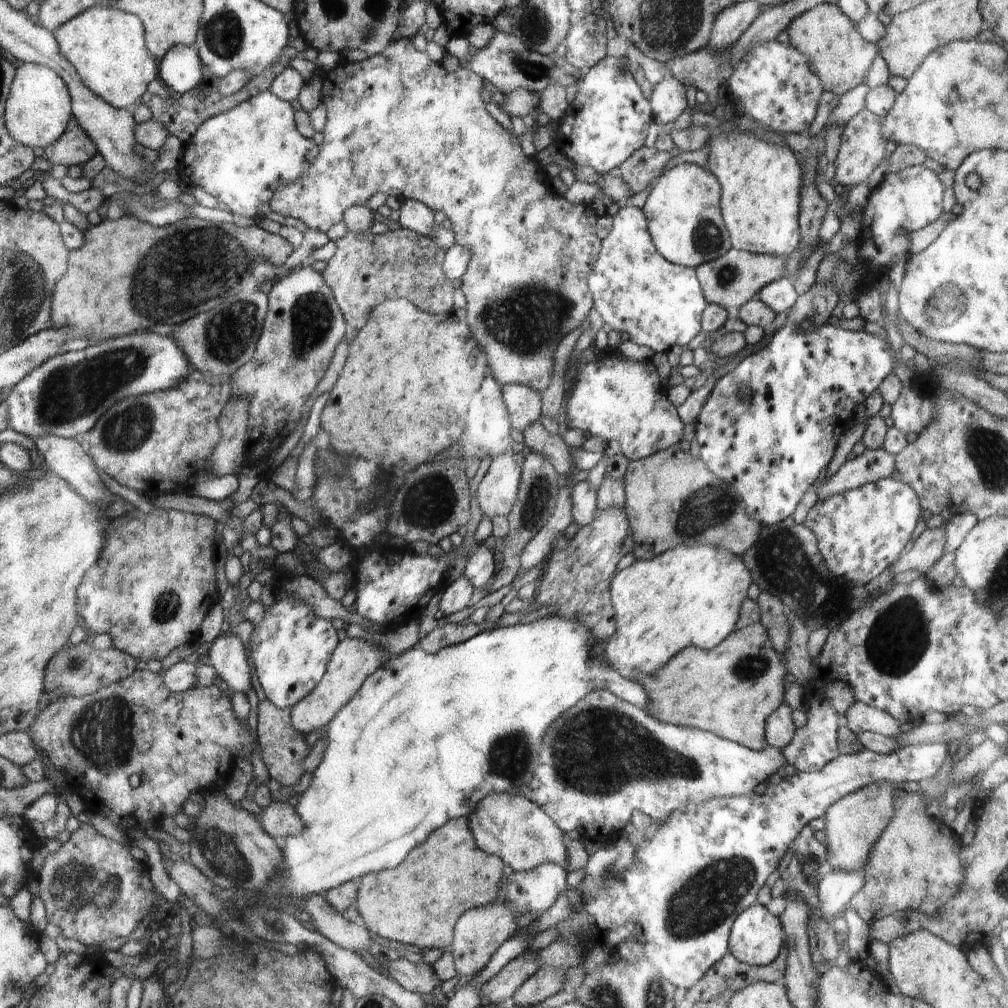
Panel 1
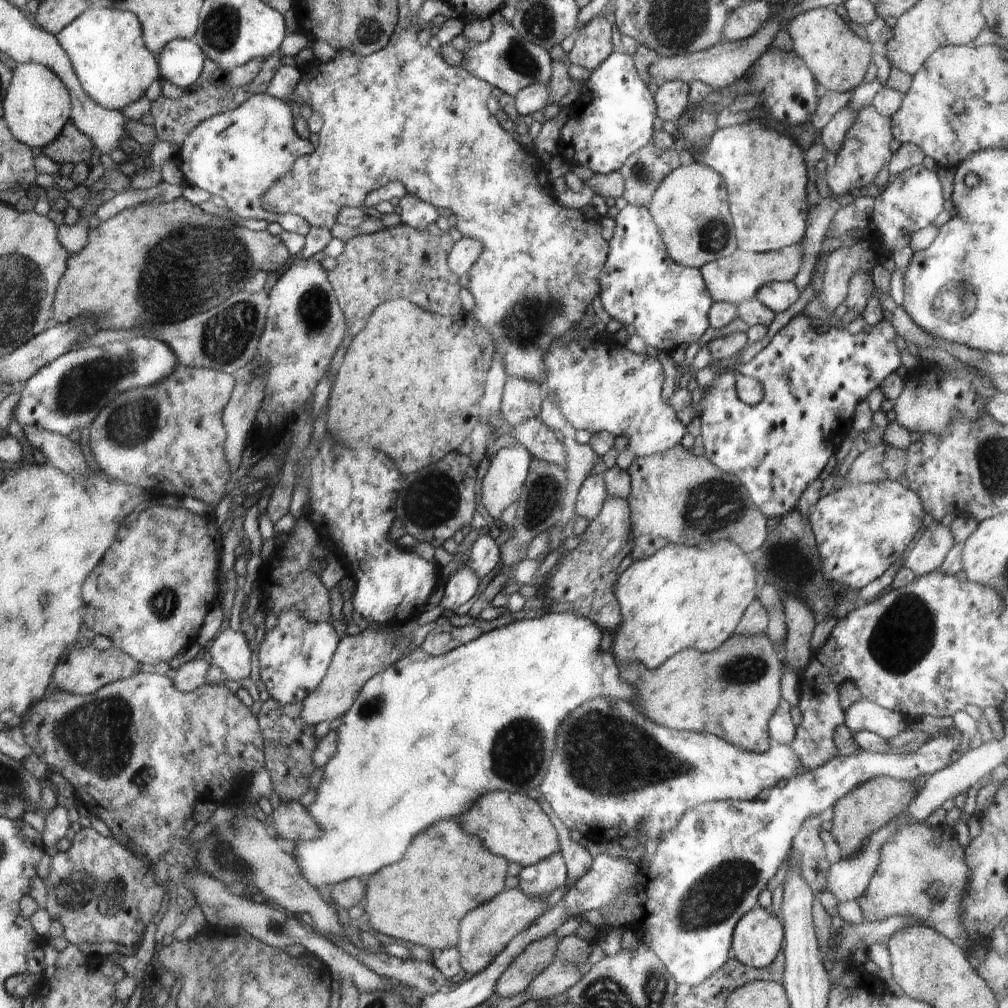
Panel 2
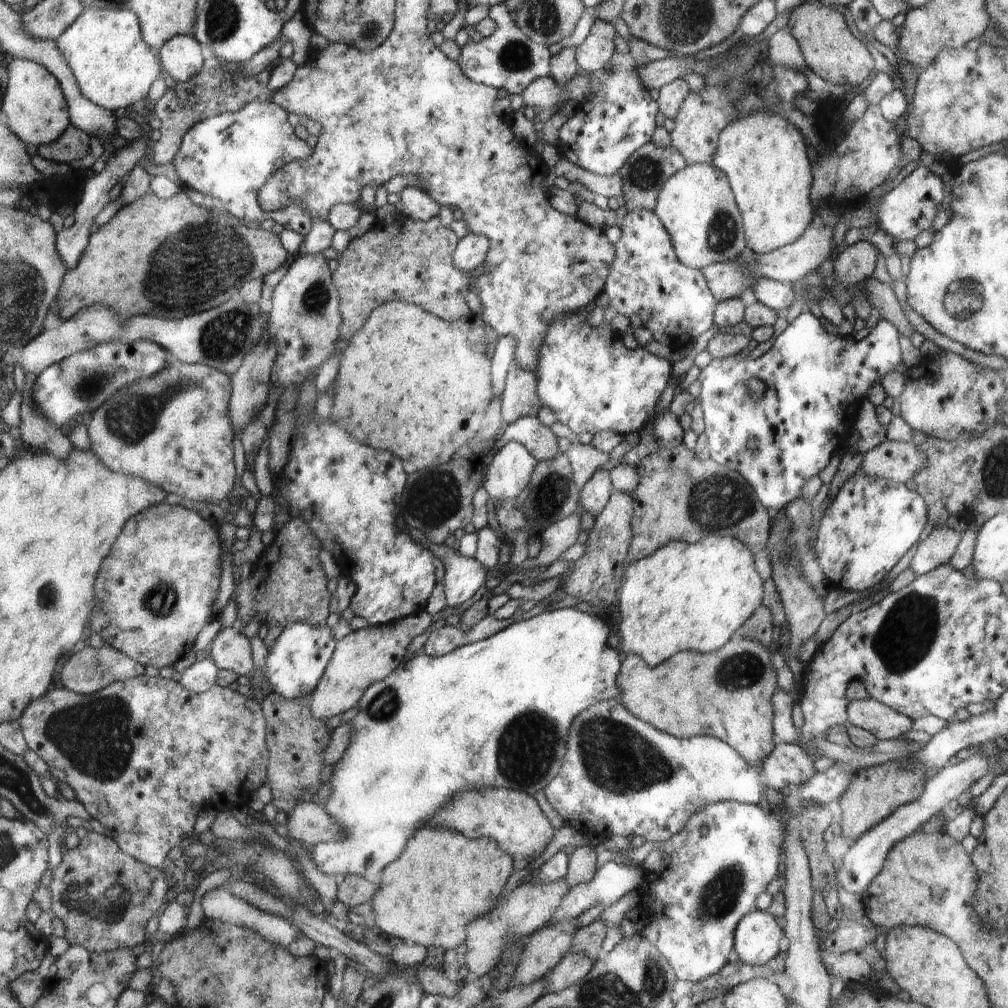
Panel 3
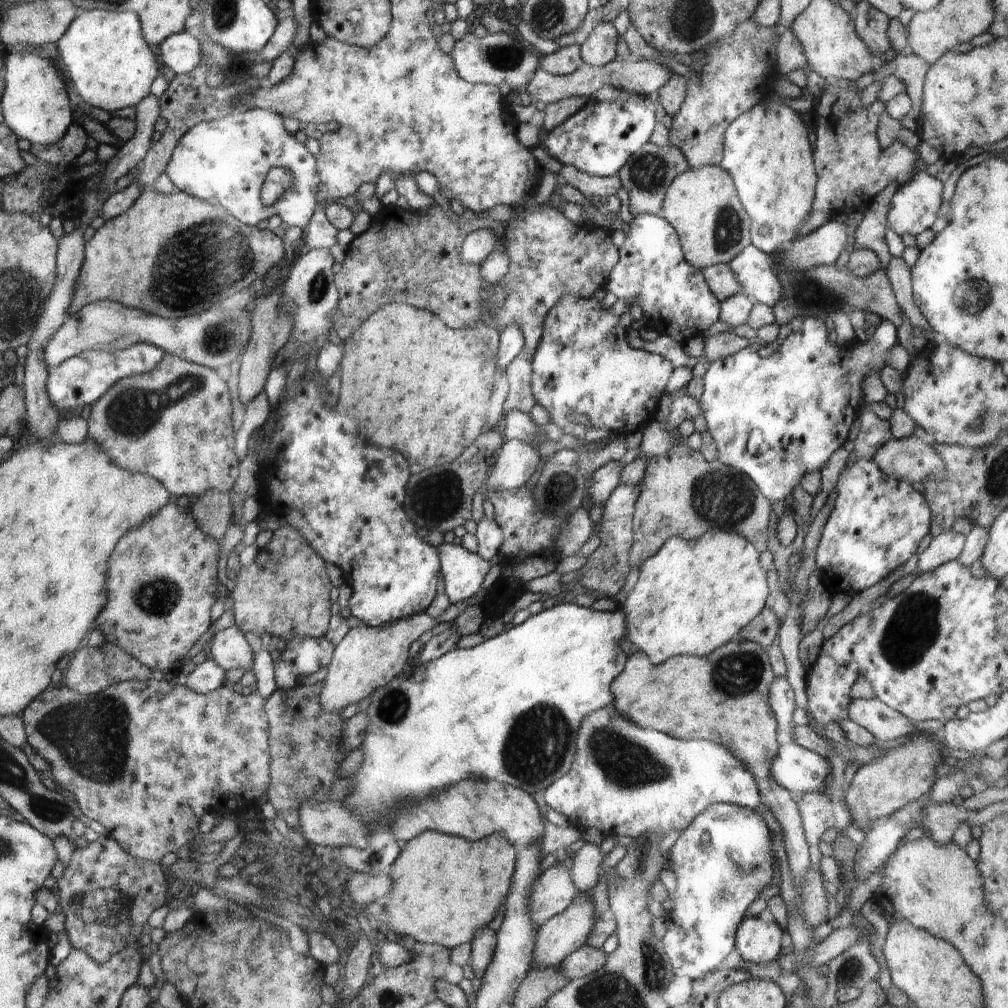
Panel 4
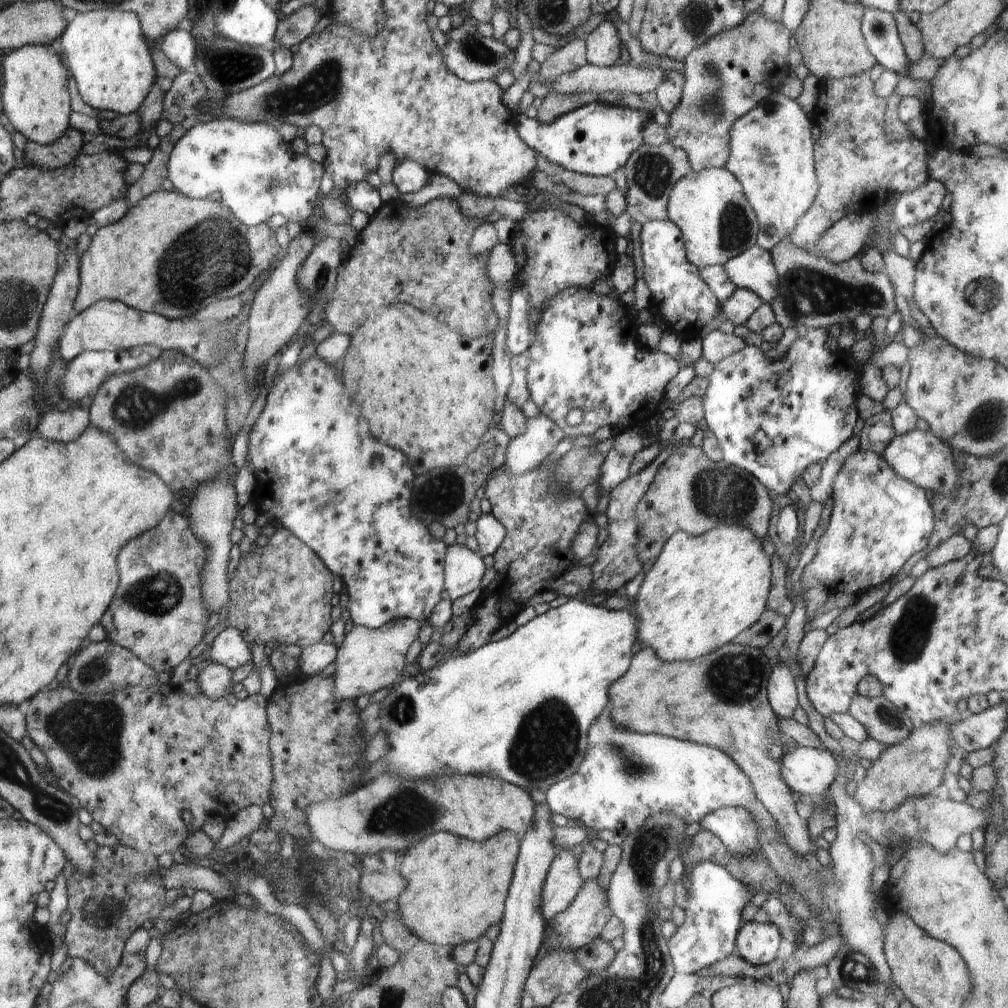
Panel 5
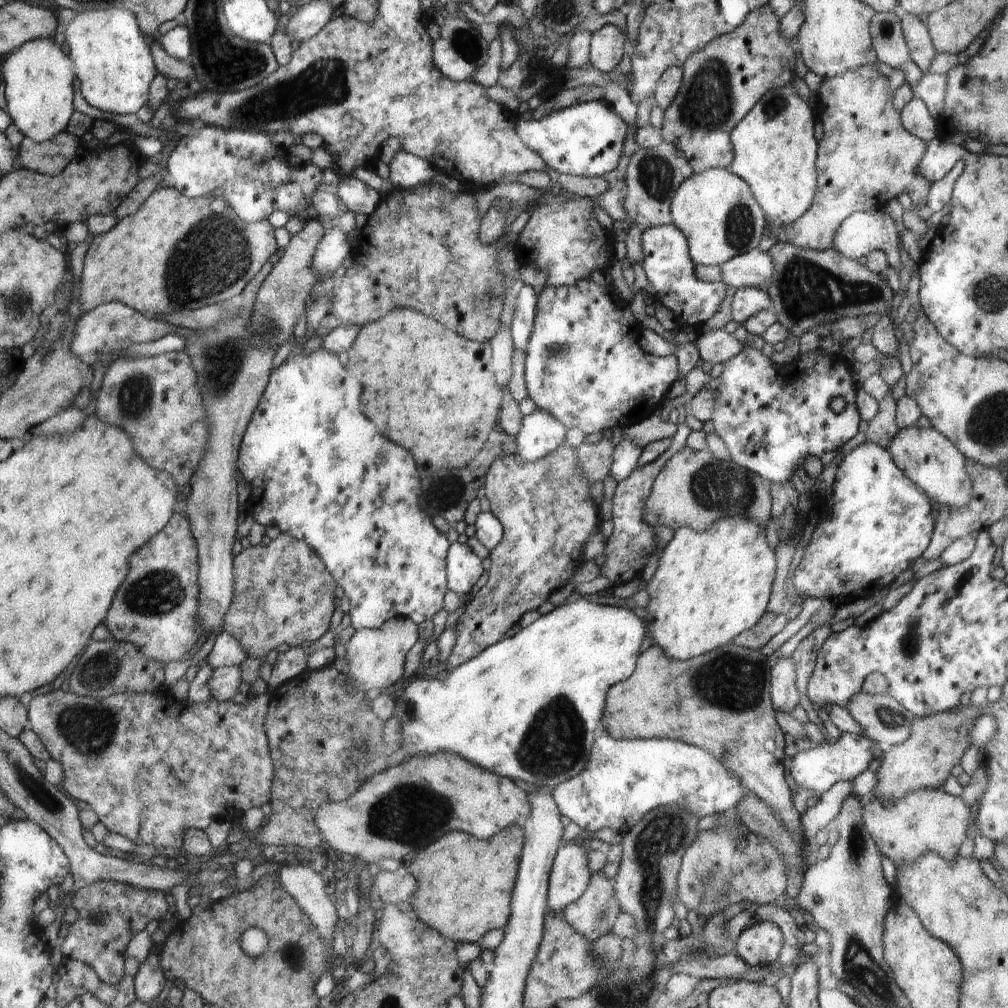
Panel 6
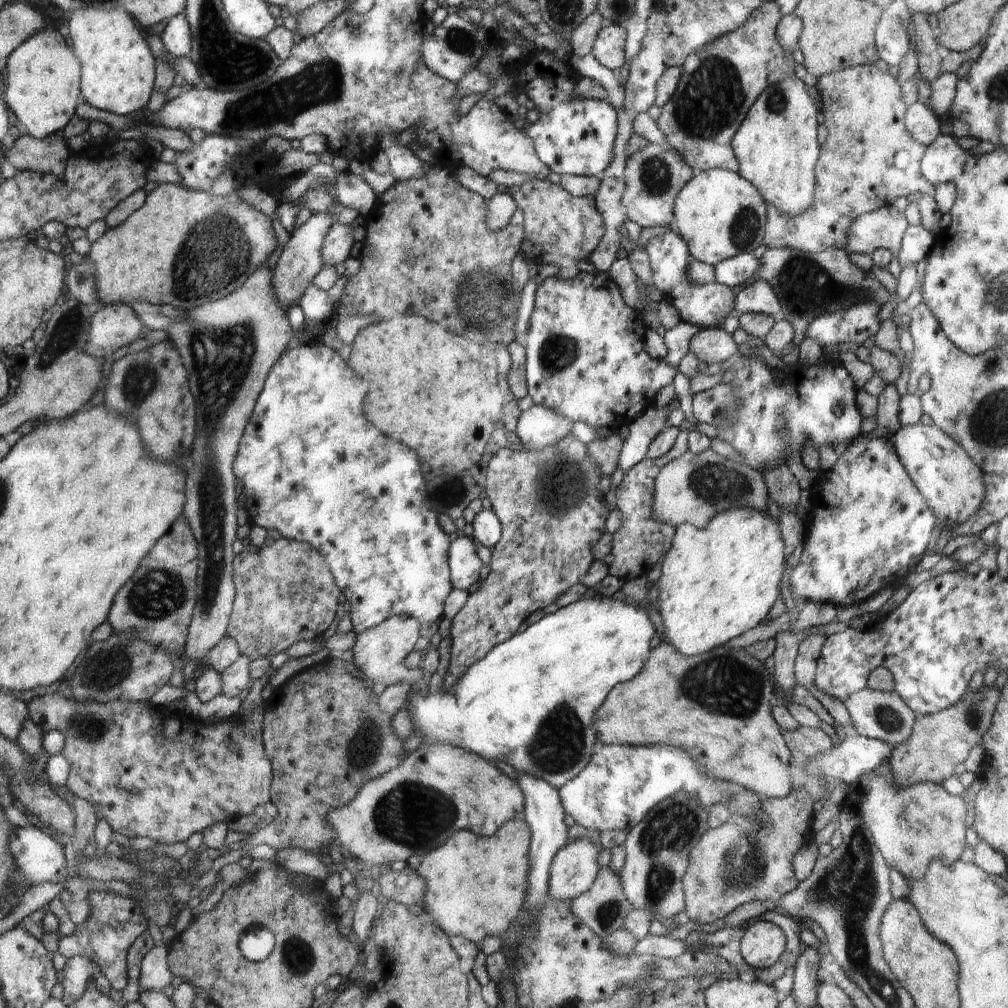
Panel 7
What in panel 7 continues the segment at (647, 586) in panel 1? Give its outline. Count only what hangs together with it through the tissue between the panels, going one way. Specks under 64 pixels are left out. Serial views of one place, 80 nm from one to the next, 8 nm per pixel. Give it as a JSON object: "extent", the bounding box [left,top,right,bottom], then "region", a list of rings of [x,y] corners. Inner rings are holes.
{"extent":[660,507,784,654],"region":[[[754,507],[731,508],[715,514],[706,528],[684,523],[675,531],[674,543],[662,564],[660,578],[660,612],[666,628],[666,638],[682,654],[702,654],[730,638],[752,630],[768,616],[780,596],[780,578],[784,574],[784,543],[779,522]]]}

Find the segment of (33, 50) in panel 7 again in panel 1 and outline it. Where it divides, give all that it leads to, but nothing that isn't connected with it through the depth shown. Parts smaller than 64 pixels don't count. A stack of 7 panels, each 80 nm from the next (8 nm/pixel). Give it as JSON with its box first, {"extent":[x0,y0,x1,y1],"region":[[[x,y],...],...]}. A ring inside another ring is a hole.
{"extent":[6,63,70,148],"region":[[[24,63],[18,70],[11,97],[7,102],[6,120],[12,136],[24,146],[46,148],[63,136],[70,122],[70,96],[67,84],[51,68],[36,63]]]}

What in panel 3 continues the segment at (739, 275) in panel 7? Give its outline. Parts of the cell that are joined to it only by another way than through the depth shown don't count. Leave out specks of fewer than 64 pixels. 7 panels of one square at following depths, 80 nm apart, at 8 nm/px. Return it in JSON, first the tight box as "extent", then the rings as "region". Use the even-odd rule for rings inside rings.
{"extent":[750,277,799,316],"region":[[[756,277],[750,289],[758,302],[775,309],[780,316],[784,316],[794,300],[799,298],[791,285],[768,277]]]}

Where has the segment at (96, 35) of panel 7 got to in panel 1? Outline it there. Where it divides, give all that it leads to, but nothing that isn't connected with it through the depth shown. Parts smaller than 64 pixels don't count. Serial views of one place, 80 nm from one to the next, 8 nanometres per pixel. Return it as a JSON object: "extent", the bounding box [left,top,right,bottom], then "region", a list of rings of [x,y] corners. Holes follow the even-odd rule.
{"extent":[53,4,158,109],"region":[[[98,4],[64,23],[53,35],[62,54],[77,70],[82,84],[117,109],[134,106],[158,76],[156,60],[146,45],[146,28],[139,16]]]}

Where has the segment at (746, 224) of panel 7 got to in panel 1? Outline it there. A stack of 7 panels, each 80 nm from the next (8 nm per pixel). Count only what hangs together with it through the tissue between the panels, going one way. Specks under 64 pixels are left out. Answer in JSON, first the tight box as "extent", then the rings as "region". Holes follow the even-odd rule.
{"extent":[643,163,732,266],"region":[[[684,163],[664,171],[659,177],[652,191],[647,193],[643,211],[650,221],[650,232],[659,253],[674,264],[692,266],[714,260],[726,254],[732,248],[728,230],[724,226],[722,210],[720,210],[720,182],[715,173],[694,163]]]}

